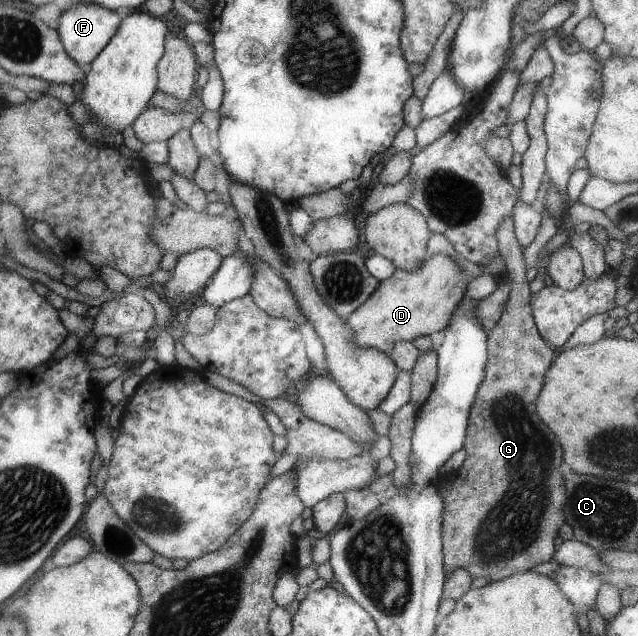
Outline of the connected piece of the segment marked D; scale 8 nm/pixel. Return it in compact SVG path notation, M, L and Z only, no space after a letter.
M445 254L427 257L415 272L394 269L389 278L378 282L379 286L375 288L369 299L344 319L347 327L351 328L351 340L363 348L377 348L379 352L388 353L399 340L412 341L419 336L434 337L443 332L452 319L454 309L463 300L467 288L463 283L461 271L463 270L459 268L459 264L455 264L455 260L451 260L451 256Z

